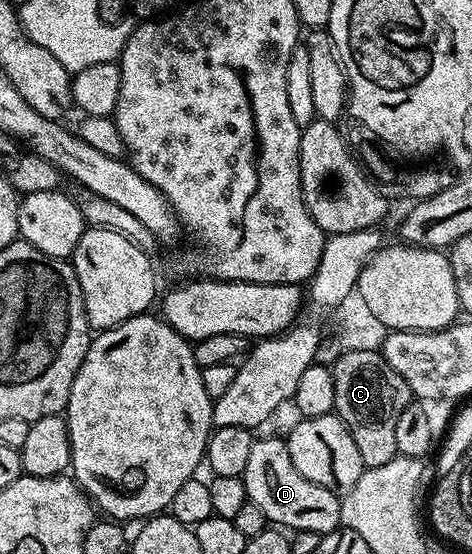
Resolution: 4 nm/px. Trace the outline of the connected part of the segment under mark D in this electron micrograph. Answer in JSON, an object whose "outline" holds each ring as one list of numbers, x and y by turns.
{"outline":[[255,439,252,446,248,466,241,475,246,484,246,499,264,510,271,525,294,532,319,532,322,537,338,531,342,522,339,493,324,486,316,486,316,482,308,482,308,478,304,478,304,474,292,466,292,454,288,454,285,439,270,439,274,440]]}

